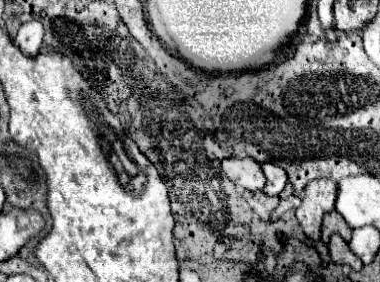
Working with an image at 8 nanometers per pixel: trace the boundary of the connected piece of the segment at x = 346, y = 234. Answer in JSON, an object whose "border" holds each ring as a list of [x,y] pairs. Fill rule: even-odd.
{"border":[[[330,211],[330,213],[326,213],[326,217],[324,217],[324,225],[322,225],[322,241],[328,243],[328,239],[330,239],[332,233],[342,235],[344,241],[350,241],[350,237],[352,237],[352,229],[346,225],[344,217],[342,217],[340,213],[336,213],[336,211]]]}

